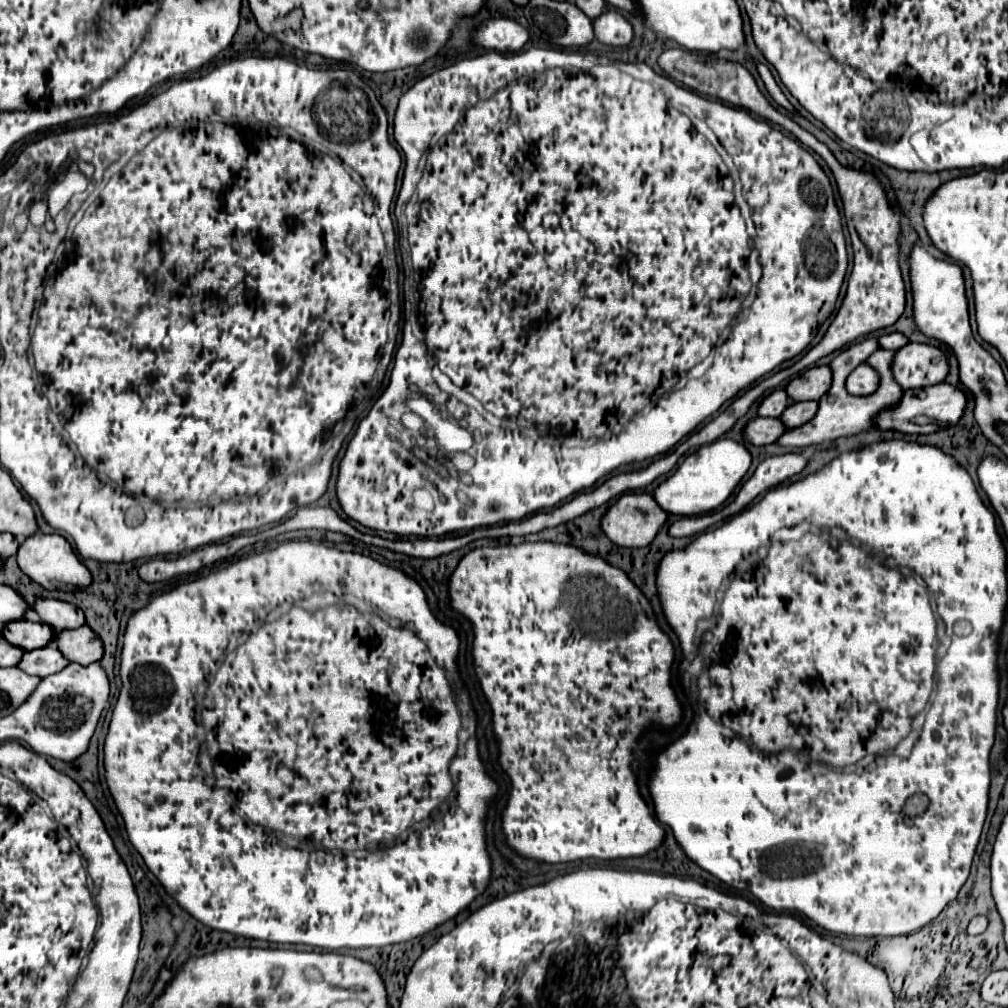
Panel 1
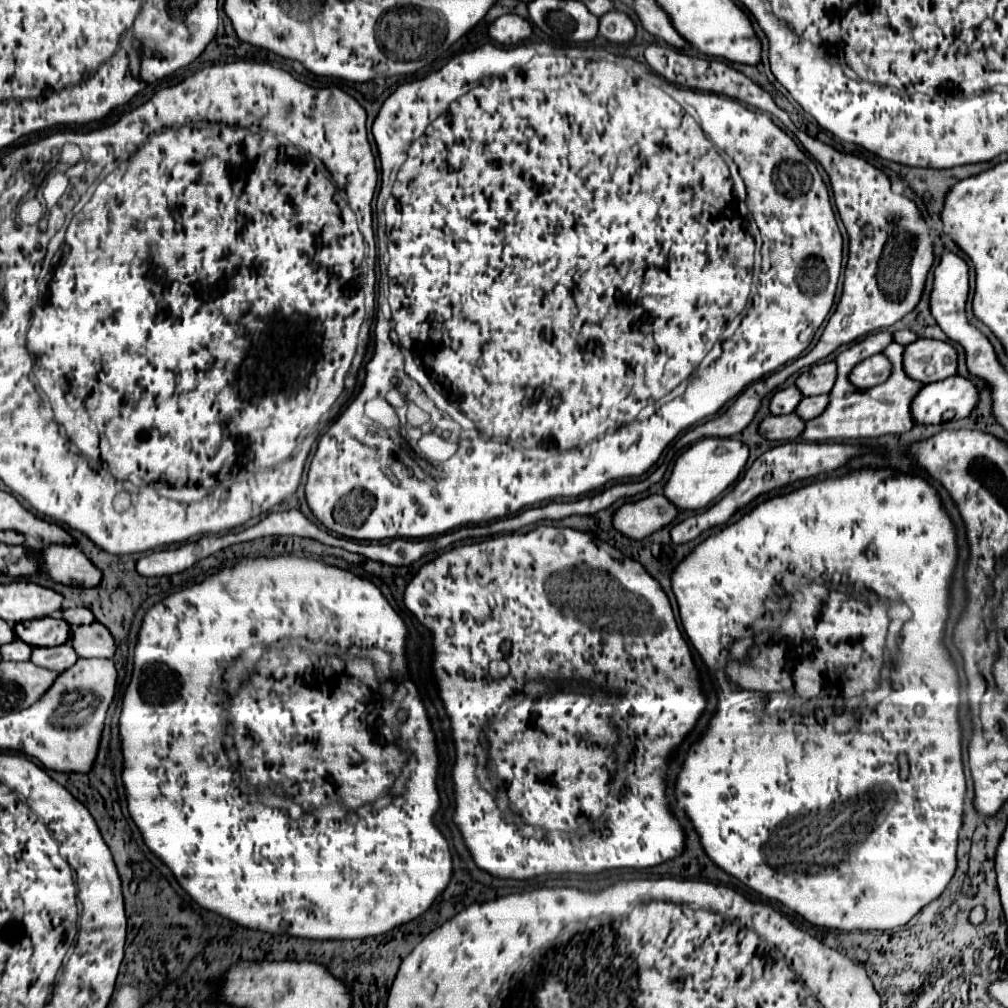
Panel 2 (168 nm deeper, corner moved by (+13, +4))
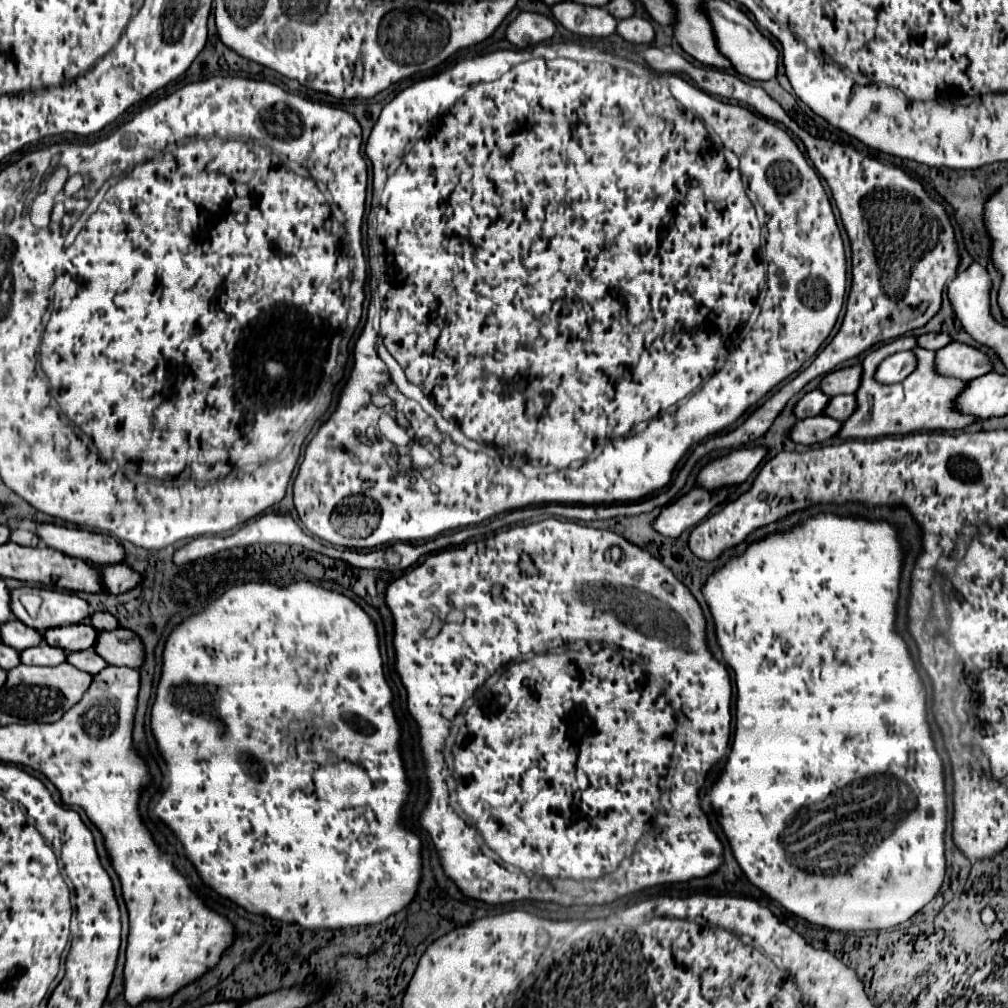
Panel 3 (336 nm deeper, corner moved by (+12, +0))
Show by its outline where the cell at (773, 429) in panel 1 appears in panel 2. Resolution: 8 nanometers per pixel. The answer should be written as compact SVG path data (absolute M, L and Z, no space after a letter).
M795 413L779 417L769 415L759 423L759 435L763 435L769 441L795 441L803 427L805 421L799 419Z

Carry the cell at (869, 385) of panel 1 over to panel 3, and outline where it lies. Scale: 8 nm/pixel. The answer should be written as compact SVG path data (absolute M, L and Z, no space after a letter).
M900 351L896 355L890 355L882 361L882 365L876 371L876 379L880 383L900 383L904 381L912 371L916 369L916 355L912 351Z

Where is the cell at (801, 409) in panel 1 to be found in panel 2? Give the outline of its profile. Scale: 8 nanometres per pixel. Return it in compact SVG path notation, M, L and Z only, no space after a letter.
M817 395L817 397L803 397L799 407L795 409L795 413L803 419L809 421L813 417L817 417L819 413L823 413L823 409L827 407L827 395Z

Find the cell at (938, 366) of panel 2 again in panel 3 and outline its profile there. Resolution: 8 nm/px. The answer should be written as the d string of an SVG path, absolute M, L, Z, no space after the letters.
M950 343L944 349L936 351L936 365L942 375L966 381L992 371L988 355L966 343Z

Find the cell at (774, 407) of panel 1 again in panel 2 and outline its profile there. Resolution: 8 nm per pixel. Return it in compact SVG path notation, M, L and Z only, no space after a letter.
M787 387L787 389L779 389L771 401L769 401L769 411L771 415L787 415L793 413L797 403L803 399L803 395L799 393L797 387Z

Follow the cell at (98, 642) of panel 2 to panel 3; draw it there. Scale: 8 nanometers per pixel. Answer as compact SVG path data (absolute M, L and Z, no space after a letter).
M128 629L100 633L94 649L110 665L124 665L132 669L140 669L146 655L142 639L134 631L128 631Z

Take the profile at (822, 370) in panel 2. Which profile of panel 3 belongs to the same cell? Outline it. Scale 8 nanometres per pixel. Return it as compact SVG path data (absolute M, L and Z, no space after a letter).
M852 365L826 375L820 383L820 389L826 395L836 397L844 393L856 393L860 387L860 381L862 381L862 365Z

